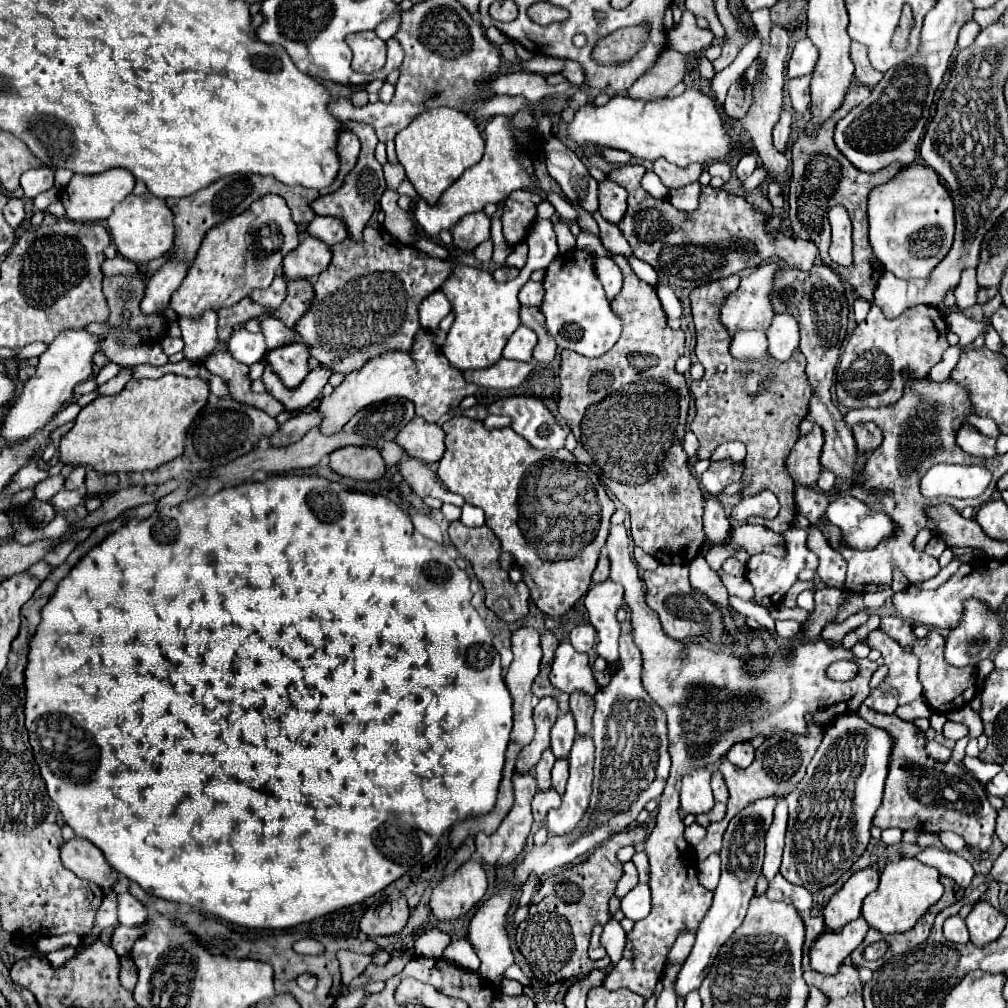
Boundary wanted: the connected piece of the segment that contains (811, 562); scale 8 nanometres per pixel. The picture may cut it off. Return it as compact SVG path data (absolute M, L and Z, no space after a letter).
M796 527L788 529L784 533L786 549L788 549L788 553L784 557L774 557L774 555L768 555L768 553L752 555L746 571L748 571L750 583L756 589L756 603L766 605L766 607L778 607L782 597L786 595L786 591L794 585L794 581L798 581L798 573L802 569L816 569L818 567L818 557L806 547L806 535L808 533L804 529L796 529Z

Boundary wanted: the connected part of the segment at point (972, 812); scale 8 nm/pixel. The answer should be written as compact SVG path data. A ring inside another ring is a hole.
M866 705L860 707L858 715L864 721L868 721L870 725L886 729L886 733L890 733L890 737L894 737L894 753L890 755L890 773L886 777L884 799L876 811L874 825L878 825L880 829L888 829L888 827L898 827L902 831L914 829L918 833L922 833L922 831L932 831L932 833L952 831L952 833L958 833L960 837L964 837L966 849L976 847L982 853L988 851L992 845L998 813L990 805L984 785L960 763L962 757L966 755L965 748L970 737L978 737L980 733L984 733L980 715L976 711L972 711L970 705L964 705L962 709L948 713L948 719L968 725L970 733L956 742L952 749L952 759L946 763L940 763L926 753L926 749L924 749L926 735L914 723L900 719L898 715L874 713L872 709L866 709Z

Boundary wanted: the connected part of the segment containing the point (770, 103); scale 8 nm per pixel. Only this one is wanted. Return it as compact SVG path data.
M772 27L770 31L770 51L768 57L764 61L764 73L762 73L762 81L758 85L754 85L754 105L750 109L750 113L742 119L746 131L752 135L754 139L754 147L762 159L762 165L770 171L770 175L780 183L786 177L786 169L788 169L788 159L784 153L780 153L778 149L774 149L772 145L772 127L776 125L778 117L780 117L780 109L782 109L782 87L784 87L784 61L788 57L788 33L782 27Z

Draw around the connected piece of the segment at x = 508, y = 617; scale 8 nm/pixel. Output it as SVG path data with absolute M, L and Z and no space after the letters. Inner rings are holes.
M460 521L450 523L448 527L448 535L450 541L454 543L454 547L458 549L458 553L470 561L476 577L480 579L480 583L486 589L486 607L490 611L494 611L502 621L506 623L516 623L518 619L524 619L530 611L530 589L524 583L512 583L508 573L500 567L498 557L500 557L500 541L498 537L484 525L484 527L466 527Z

